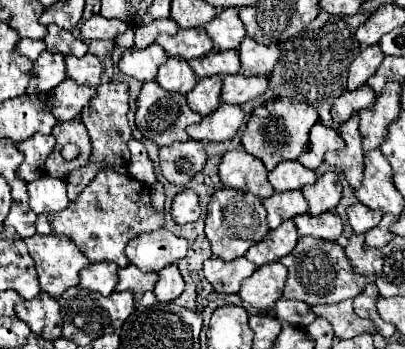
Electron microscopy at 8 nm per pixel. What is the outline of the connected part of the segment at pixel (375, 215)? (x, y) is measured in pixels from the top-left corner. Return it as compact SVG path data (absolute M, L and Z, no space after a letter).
M360 202L352 204L346 212L348 212L348 220L350 220L350 226L352 226L354 234L362 234L362 232L372 230L374 226L378 226L378 222L382 218L380 210L370 210Z

